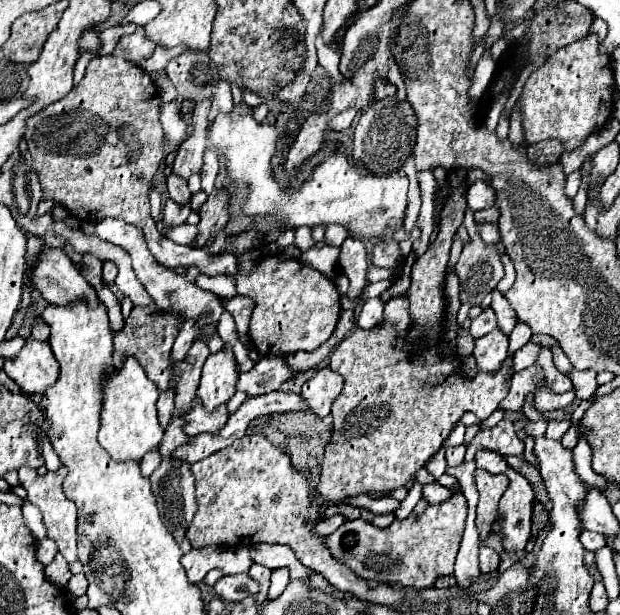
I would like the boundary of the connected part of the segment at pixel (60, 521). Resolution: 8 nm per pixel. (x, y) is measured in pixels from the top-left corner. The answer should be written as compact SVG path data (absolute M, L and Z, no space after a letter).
M21 467L19 471L19 485L27 491L27 499L31 503L35 503L41 513L43 513L43 523L45 523L45 529L47 529L47 537L53 539L61 551L61 555L67 559L67 563L75 561L77 557L77 551L75 551L75 529L77 529L77 507L75 503L65 497L63 493L63 479L65 479L67 471L65 467L57 469L55 473L45 473L45 475L39 475L35 469L29 469L29 467Z

